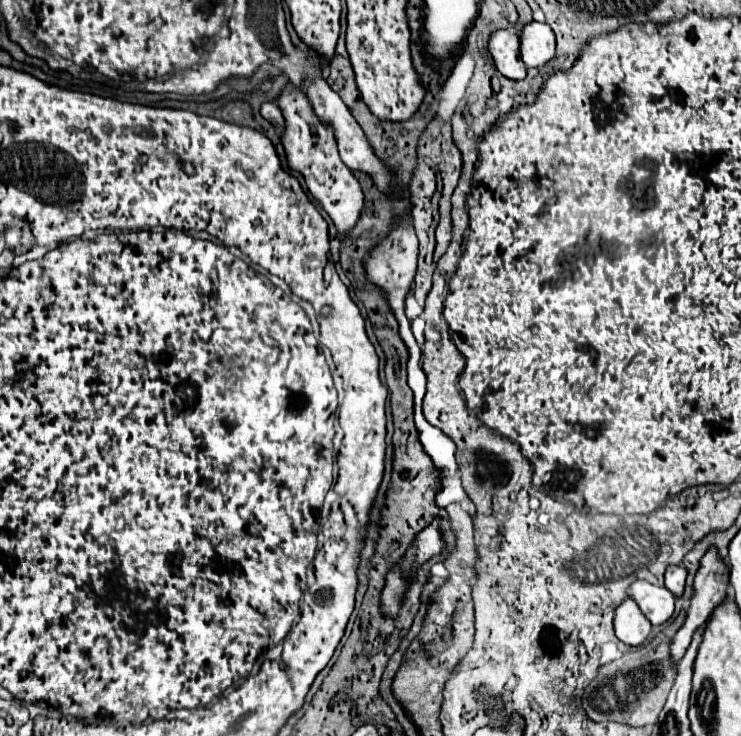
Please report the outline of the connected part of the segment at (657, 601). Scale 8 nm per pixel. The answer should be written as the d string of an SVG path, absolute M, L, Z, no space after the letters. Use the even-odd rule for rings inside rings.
M639 580L629 588L629 596L639 604L641 612L649 618L653 626L661 626L673 616L675 596L663 586Z

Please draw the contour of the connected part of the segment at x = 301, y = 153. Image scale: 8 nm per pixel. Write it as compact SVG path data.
M291 86L291 90L283 90L281 98L279 98L279 108L283 110L285 124L287 124L285 134L281 136L283 148L287 152L287 162L293 170L299 170L305 176L309 192L333 220L339 240L345 242L345 238L349 238L349 232L357 226L363 204L365 204L361 184L357 182L353 172L341 162L339 154L337 154L333 130L329 130L327 126L323 126L317 120L309 100L305 98L305 94L301 90L297 90L295 86Z

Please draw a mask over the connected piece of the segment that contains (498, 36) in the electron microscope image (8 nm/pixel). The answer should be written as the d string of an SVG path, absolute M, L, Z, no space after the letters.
M497 30L489 38L489 52L497 70L511 80L523 80L527 76L527 68L521 62L521 56L517 54L519 44L519 36L509 30Z

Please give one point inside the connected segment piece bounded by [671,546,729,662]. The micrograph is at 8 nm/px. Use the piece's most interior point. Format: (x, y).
(711, 582)

